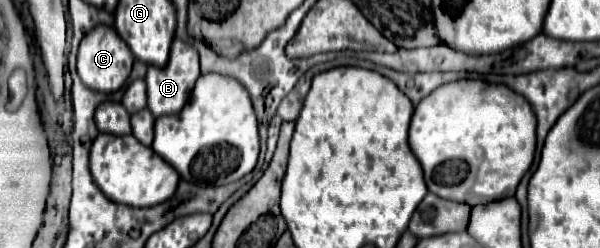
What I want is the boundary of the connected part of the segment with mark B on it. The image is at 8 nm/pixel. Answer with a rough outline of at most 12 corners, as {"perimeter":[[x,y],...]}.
{"perimeter":[[173,40],[165,68],[149,66],[147,108],[177,114],[199,78],[199,54]]}

